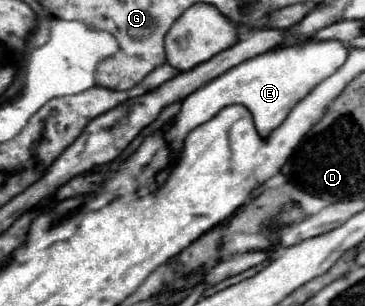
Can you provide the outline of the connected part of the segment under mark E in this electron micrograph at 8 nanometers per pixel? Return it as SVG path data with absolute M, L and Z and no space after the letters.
M331 40L331 42L305 42L299 46L279 48L265 54L259 54L251 60L245 60L243 64L227 70L223 76L217 76L203 88L195 90L183 100L181 112L173 118L171 128L165 132L167 142L171 144L173 152L179 152L183 138L197 128L199 124L211 120L221 108L229 104L243 104L253 112L257 132L265 138L271 130L275 130L285 118L287 112L303 98L319 80L331 76L335 68L343 64L347 58L347 46L343 42Z

